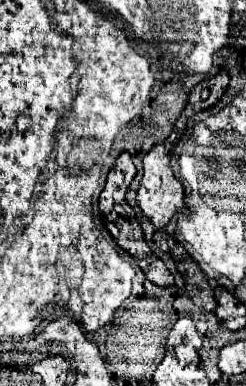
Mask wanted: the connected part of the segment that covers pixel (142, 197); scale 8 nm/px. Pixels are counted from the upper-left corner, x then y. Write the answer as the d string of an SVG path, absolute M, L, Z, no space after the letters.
M163 144L153 146L145 154L145 158L143 158L143 178L141 178L141 184L137 188L135 200L137 200L137 204L141 208L141 212L145 214L145 218L149 218L155 228L163 228L177 210L187 212L187 206L183 202L183 186L171 172L169 150Z

